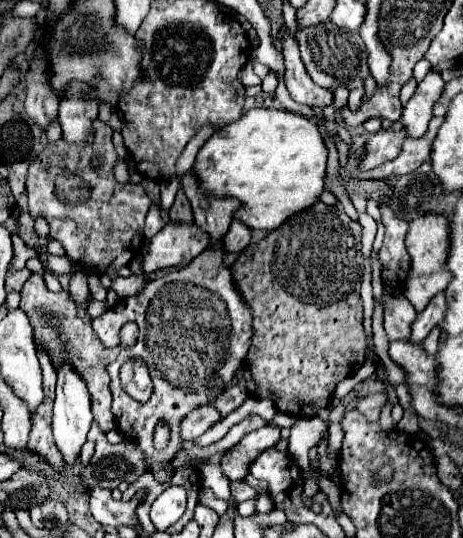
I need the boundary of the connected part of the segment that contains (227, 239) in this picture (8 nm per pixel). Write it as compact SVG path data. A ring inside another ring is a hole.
M233 221L227 235L223 237L223 249L227 253L241 253L251 241L251 229L243 227L243 223Z

